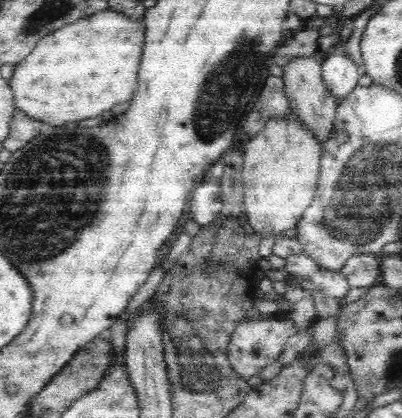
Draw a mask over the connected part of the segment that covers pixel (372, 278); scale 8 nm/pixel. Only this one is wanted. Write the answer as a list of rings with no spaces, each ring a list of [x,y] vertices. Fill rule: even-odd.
[[[363,253],[347,260],[340,271],[351,287],[368,287],[377,285],[381,280],[380,260],[375,254]]]

